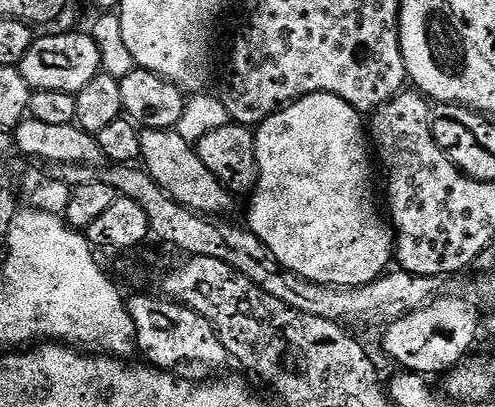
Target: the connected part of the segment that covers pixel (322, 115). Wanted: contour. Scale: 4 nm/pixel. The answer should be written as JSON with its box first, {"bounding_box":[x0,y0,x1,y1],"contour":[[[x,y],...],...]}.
{"bounding_box":[248,94,395,286],"contour":[[[312,94],[301,98],[298,102],[291,103],[283,110],[275,113],[260,126],[256,127],[257,136],[257,189],[253,191],[249,202],[248,229],[252,230],[271,252],[275,252],[275,260],[283,264],[291,272],[303,276],[307,280],[315,280],[319,284],[331,284],[332,286],[366,286],[376,278],[382,277],[390,269],[395,258],[395,231],[387,221],[386,215],[377,207],[377,194],[373,191],[373,162],[371,157],[371,138],[367,133],[367,126],[361,123],[362,111],[356,110],[347,100],[343,100],[334,94]]]}

